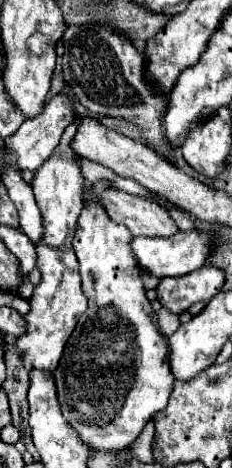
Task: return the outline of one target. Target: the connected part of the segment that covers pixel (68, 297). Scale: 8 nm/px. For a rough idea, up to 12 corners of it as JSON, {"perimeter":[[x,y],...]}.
{"perimeter":[[71,123],[31,181],[41,283],[17,339],[55,371],[87,299],[73,251],[85,179]]}

